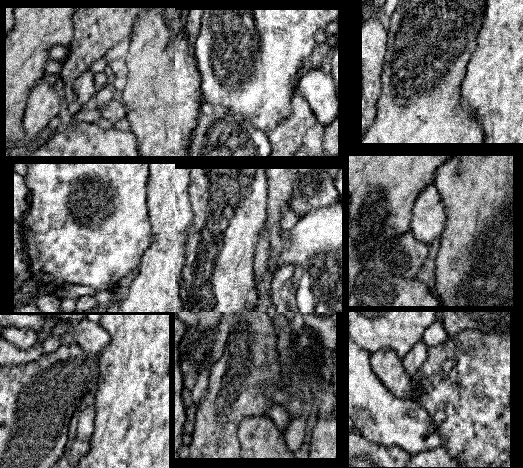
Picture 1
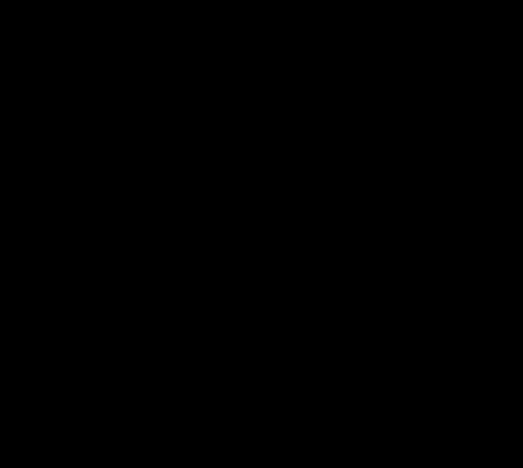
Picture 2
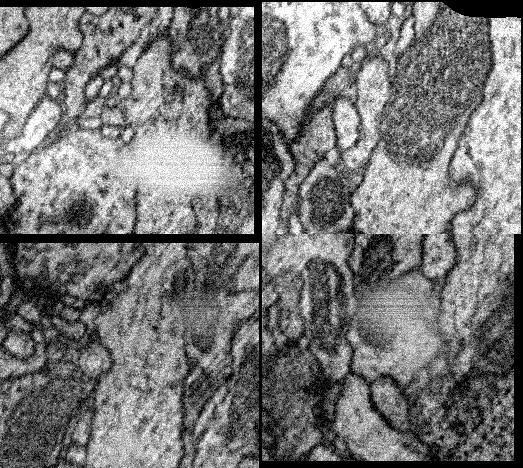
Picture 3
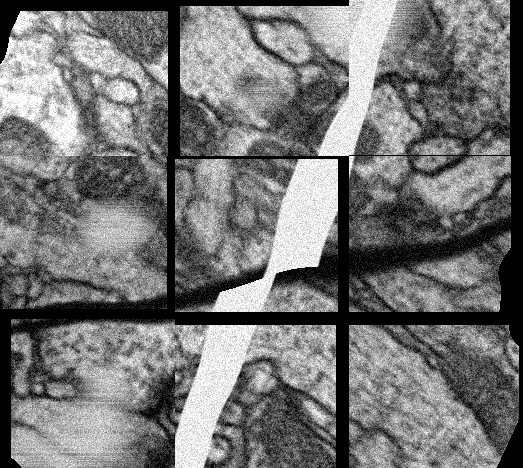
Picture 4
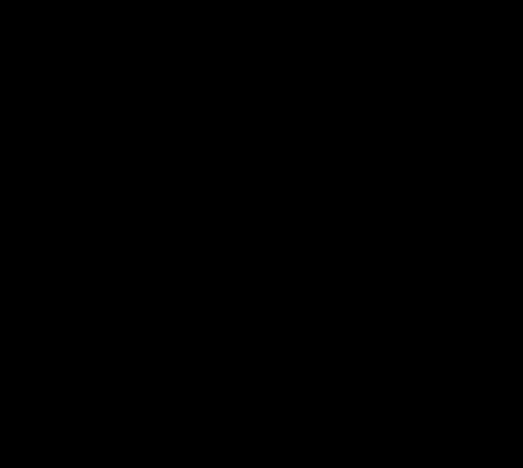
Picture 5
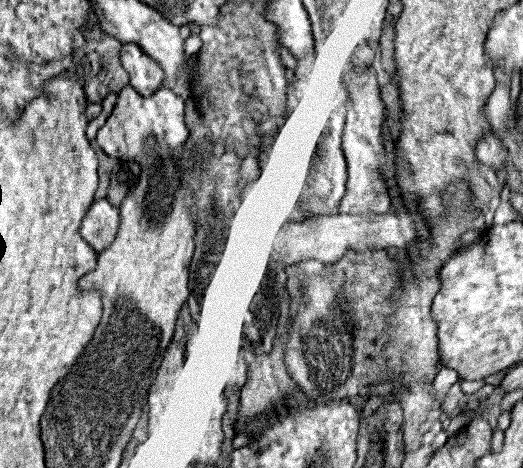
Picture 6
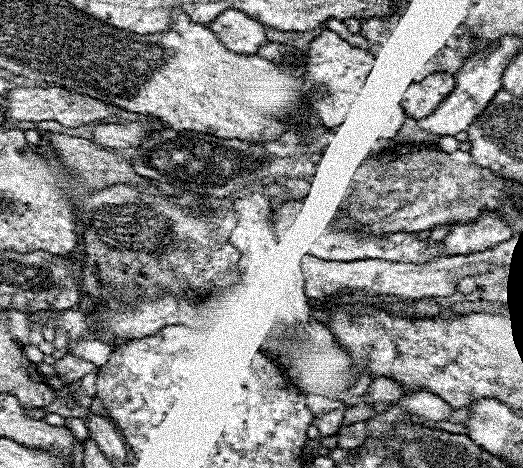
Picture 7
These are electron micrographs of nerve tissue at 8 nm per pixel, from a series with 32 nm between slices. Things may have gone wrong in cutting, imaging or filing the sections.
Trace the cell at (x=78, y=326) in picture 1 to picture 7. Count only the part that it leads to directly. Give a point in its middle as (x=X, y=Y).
(x=386, y=389)

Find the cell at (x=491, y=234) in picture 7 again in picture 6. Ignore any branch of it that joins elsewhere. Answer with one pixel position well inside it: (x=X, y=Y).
(x=286, y=12)

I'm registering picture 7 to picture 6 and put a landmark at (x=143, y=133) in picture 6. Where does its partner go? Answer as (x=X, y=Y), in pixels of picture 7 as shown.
(x=331, y=82)

